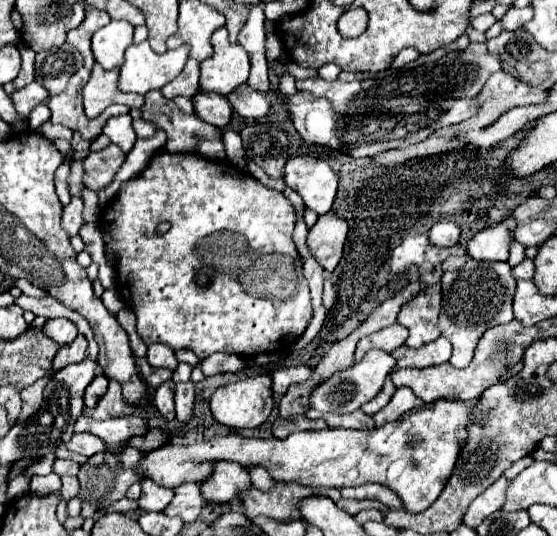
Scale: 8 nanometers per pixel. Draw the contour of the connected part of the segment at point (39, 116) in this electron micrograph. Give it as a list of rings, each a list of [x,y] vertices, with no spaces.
[[[39,104],[31,114],[29,114],[29,130],[37,130],[43,122],[49,120],[49,108],[45,104]]]

